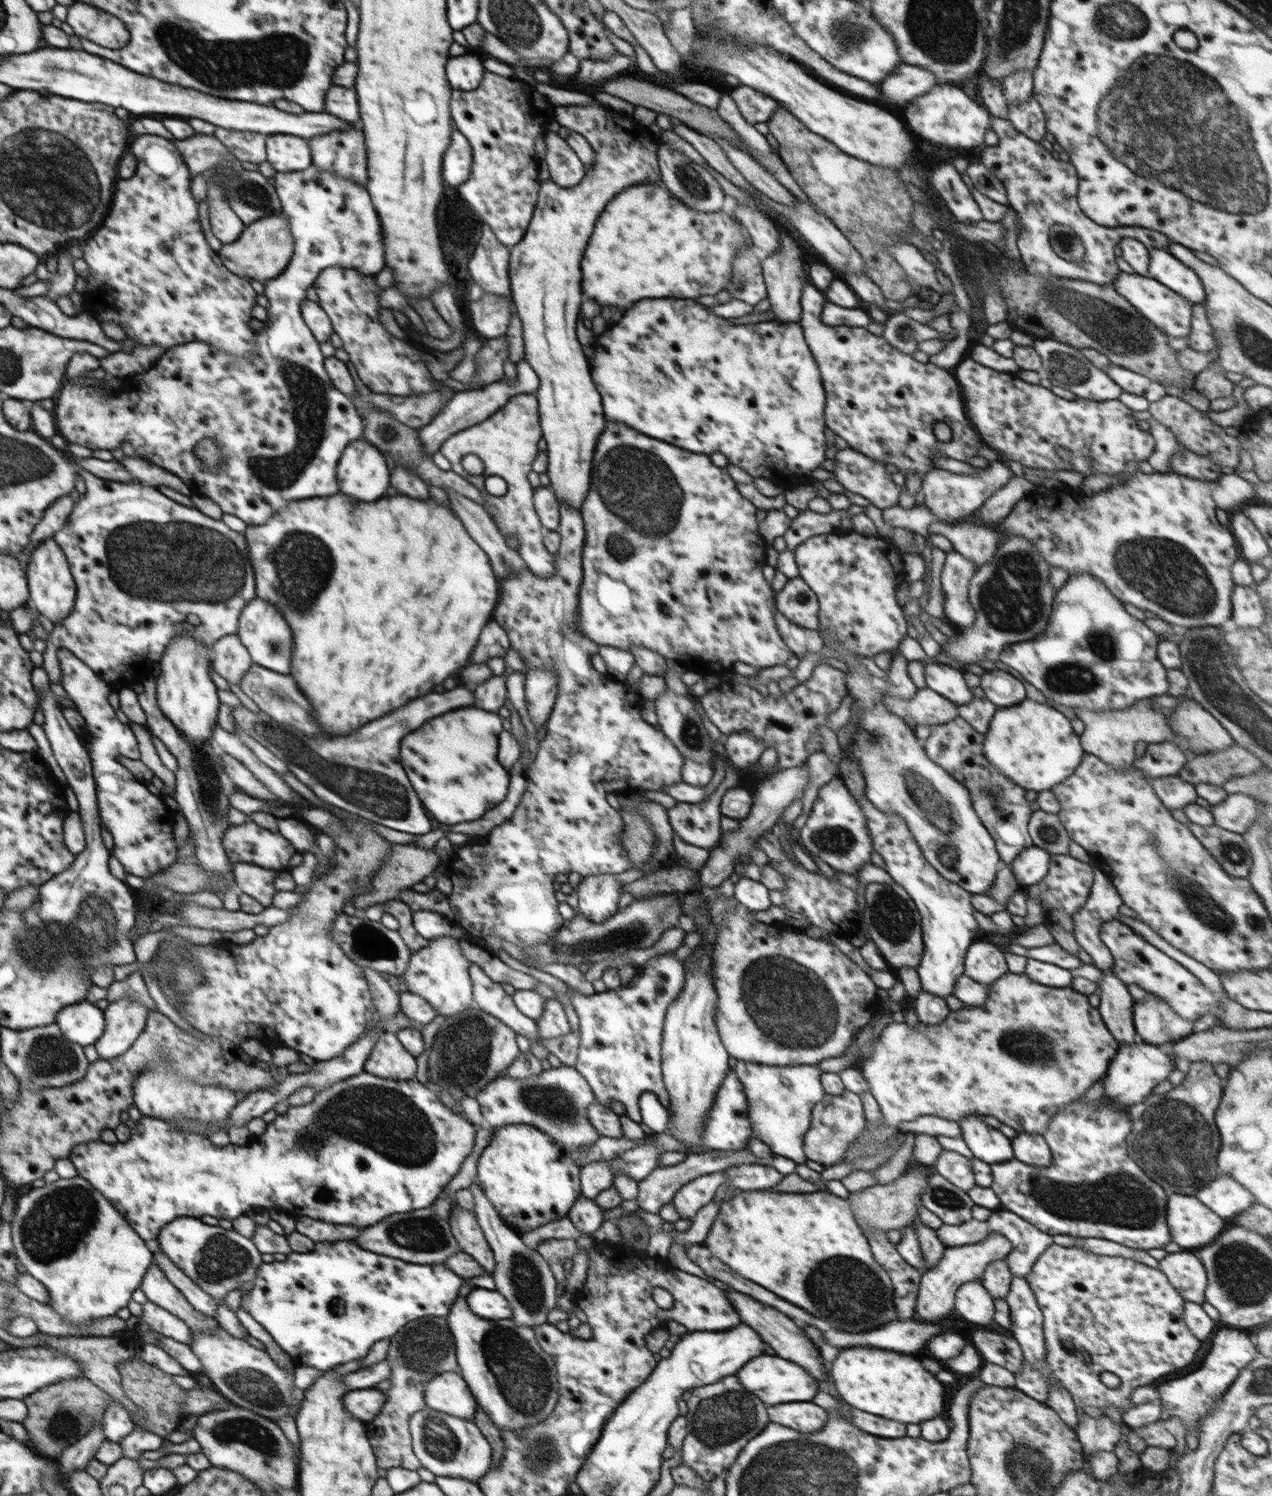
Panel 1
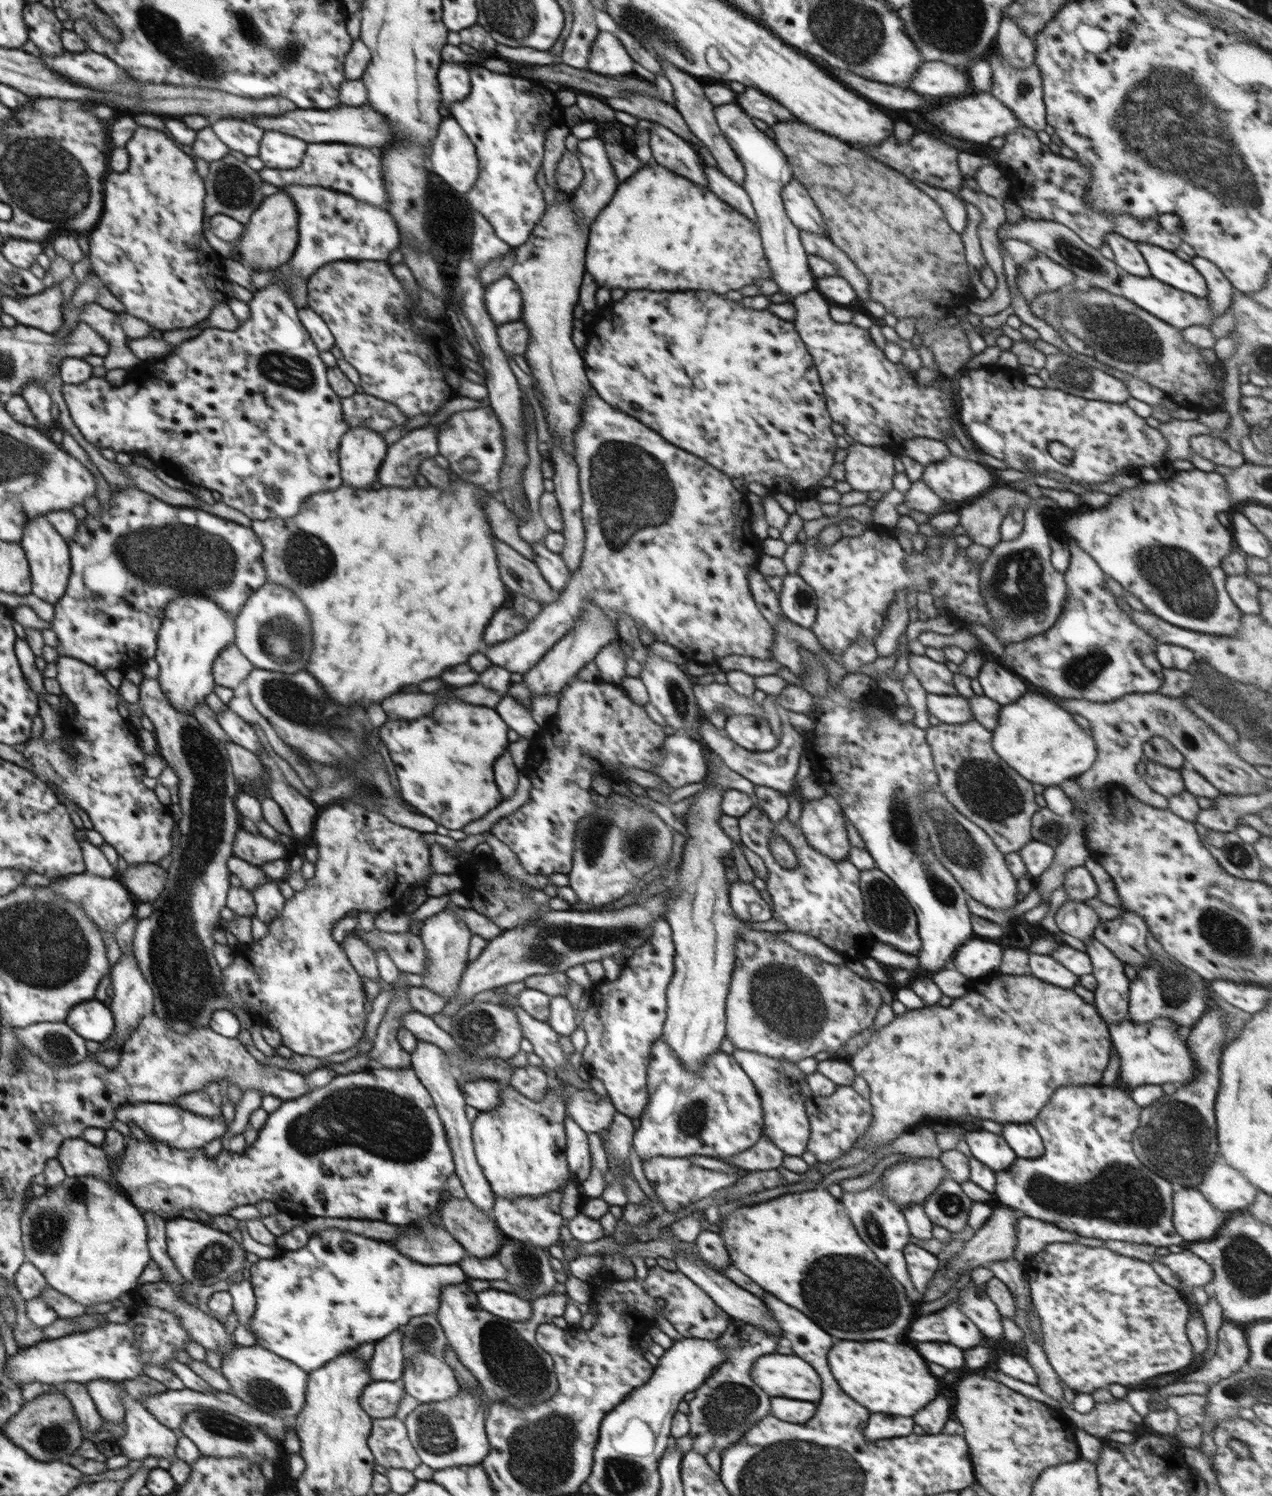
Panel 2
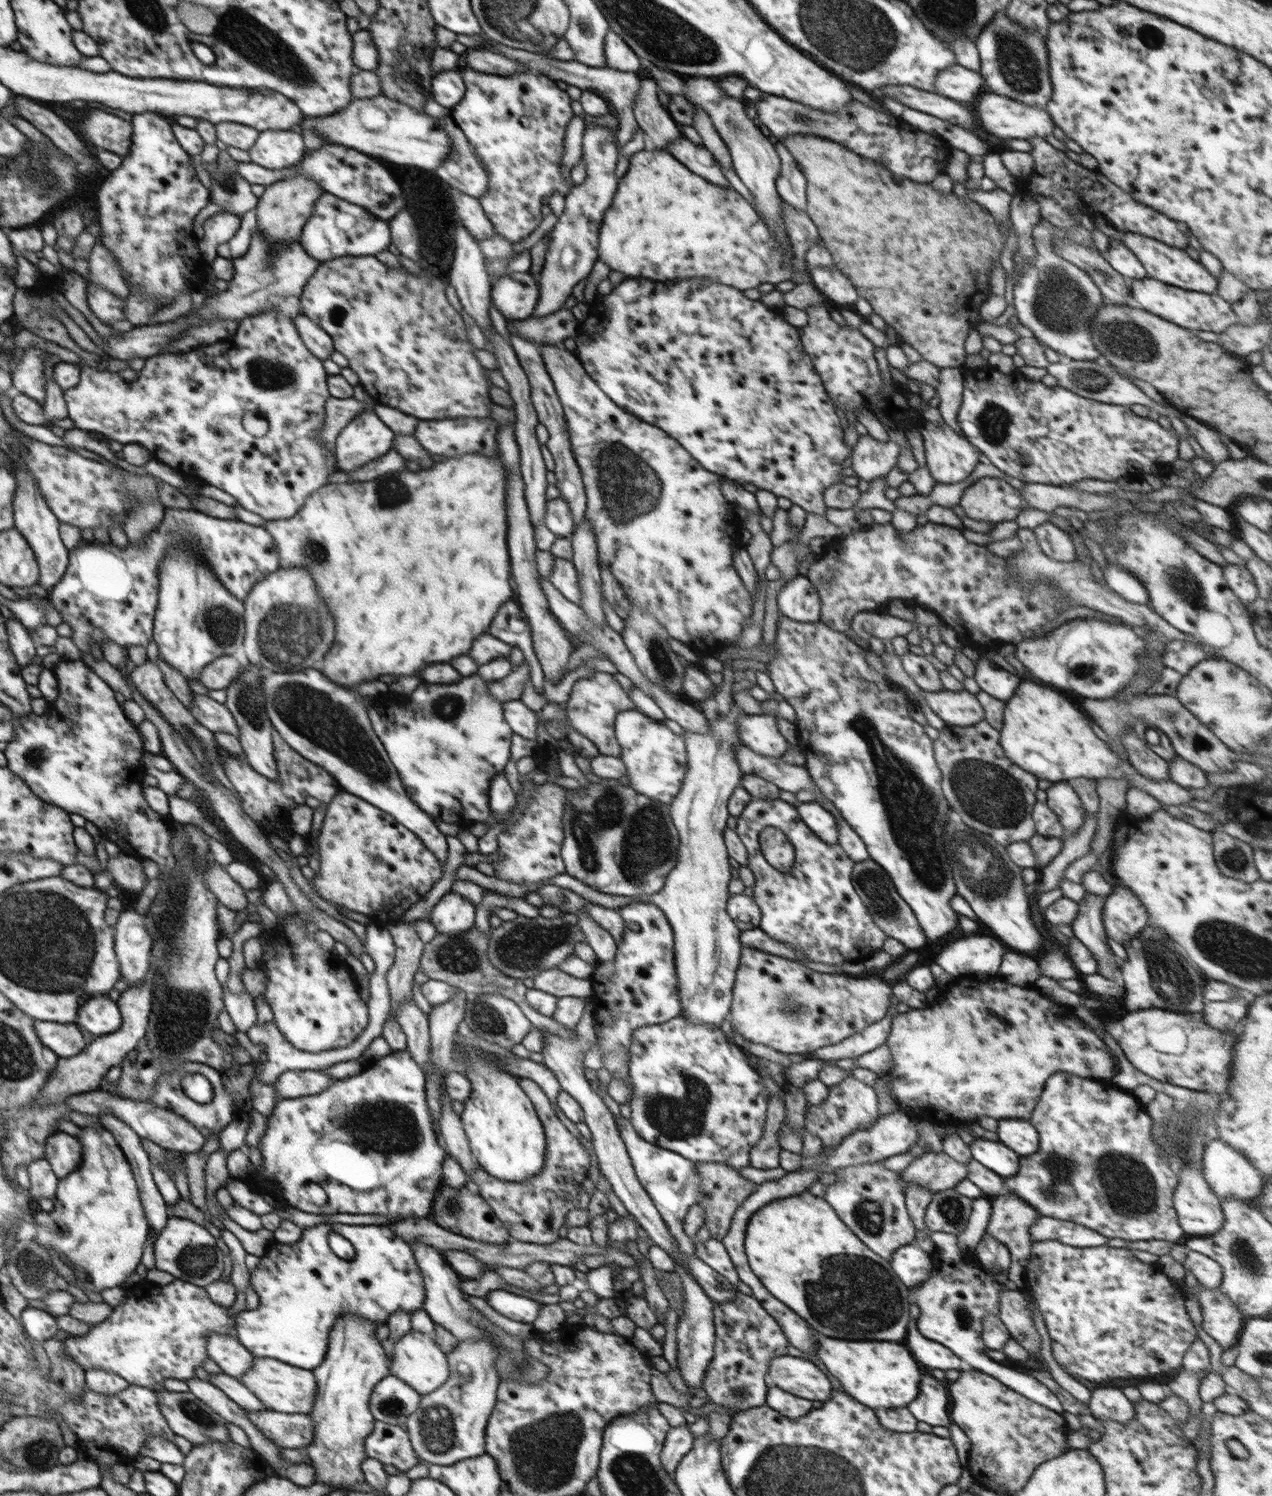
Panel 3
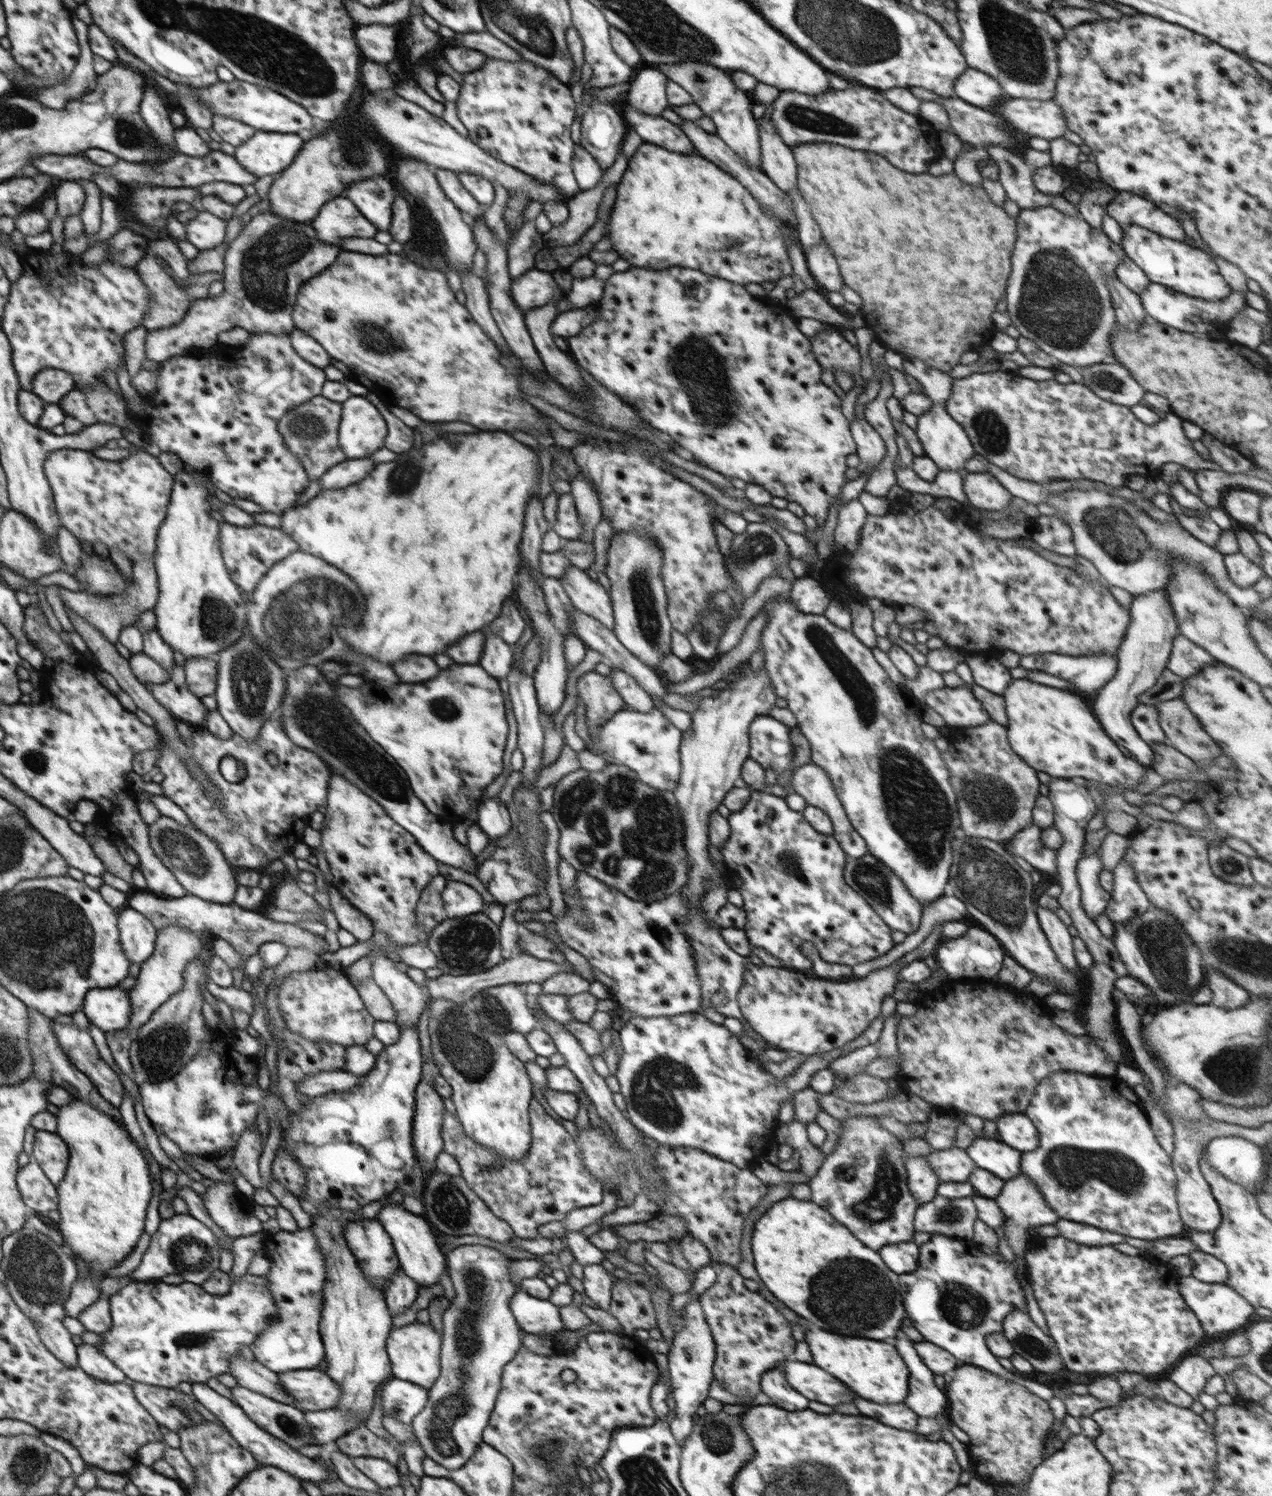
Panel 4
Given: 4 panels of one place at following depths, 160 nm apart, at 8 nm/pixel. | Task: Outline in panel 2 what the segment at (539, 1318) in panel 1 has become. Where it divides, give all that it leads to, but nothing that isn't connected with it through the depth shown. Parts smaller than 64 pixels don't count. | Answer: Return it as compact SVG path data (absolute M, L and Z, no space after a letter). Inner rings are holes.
M419 1039L417 1047L411 1052L411 1068L430 1093L438 1116L446 1129L446 1136L453 1154L454 1172L462 1183L467 1199L471 1200L480 1210L493 1211L495 1194L477 1162L472 1138L472 1123L466 1117L465 1098L456 1081L456 1069L452 1068L448 1057L440 1047L432 1042ZM504 1236L496 1258L506 1268L505 1281L512 1286L513 1293L532 1304L535 1304L537 1298L548 1295L556 1283L560 1282L558 1272L550 1265L550 1253L546 1249Z

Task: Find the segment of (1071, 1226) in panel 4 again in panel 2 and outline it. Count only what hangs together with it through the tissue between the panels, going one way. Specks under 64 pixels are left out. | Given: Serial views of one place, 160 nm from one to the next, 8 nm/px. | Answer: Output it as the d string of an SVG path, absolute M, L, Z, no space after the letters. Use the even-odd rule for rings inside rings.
M1020 1215L1015 1222L1016 1248L1013 1258L1019 1263L1038 1254L1049 1244L1055 1242L1074 1243L1079 1235L1058 1228L1055 1224L1044 1222L1026 1215Z

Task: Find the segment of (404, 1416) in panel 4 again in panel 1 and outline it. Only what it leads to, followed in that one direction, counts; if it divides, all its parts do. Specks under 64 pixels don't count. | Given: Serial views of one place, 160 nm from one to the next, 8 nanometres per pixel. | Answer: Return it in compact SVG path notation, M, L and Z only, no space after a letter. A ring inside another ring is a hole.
M375 1387L372 1389L354 1390L344 1396L344 1409L352 1417L364 1423L378 1417L384 1408L386 1394Z

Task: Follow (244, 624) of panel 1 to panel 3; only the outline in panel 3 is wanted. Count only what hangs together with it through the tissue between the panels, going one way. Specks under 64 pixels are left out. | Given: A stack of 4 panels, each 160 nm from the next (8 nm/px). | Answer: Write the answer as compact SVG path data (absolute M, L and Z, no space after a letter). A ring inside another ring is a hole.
M303 566L279 567L264 580L257 582L243 600L245 635L242 646L249 662L264 671L287 672L288 674L308 669L320 671L321 666L324 666L324 654L328 652L334 640L334 620L328 614L328 610L324 610L324 602L320 602L320 594L316 594L314 580L302 568Z

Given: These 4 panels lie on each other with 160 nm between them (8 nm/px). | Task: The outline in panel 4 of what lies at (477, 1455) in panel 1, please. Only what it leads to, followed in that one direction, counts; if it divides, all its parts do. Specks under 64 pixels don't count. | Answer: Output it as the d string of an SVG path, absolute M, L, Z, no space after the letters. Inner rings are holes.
M460 1245L446 1249L447 1272L454 1286L456 1297L443 1314L441 1342L441 1374L432 1388L428 1389L428 1402L411 1425L426 1456L448 1470L456 1470L483 1444L484 1429L489 1423L496 1398L501 1390L504 1367L512 1361L521 1347L520 1327L509 1307L509 1300L520 1290L511 1280L509 1270L514 1261L496 1249L482 1245Z

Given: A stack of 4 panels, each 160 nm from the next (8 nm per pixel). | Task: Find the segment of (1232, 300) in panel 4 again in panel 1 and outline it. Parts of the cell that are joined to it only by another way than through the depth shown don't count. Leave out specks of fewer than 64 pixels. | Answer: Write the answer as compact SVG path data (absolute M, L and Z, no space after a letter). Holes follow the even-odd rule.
M1120 272L1112 282L1113 289L1126 298L1126 300L1142 313L1144 318L1147 318L1154 326L1157 326L1168 337L1180 338L1188 336L1191 323L1193 322L1193 307L1194 304L1188 299L1180 296L1177 292L1170 290L1161 282L1150 276L1136 274L1128 274Z

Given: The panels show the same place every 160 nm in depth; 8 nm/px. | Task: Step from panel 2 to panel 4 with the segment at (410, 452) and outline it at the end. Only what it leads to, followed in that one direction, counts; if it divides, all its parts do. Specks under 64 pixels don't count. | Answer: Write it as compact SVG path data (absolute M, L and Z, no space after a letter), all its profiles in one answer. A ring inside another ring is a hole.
M368 457L339 462L318 480L321 491L343 489L360 483L362 479L370 475L374 467L376 467L376 464Z

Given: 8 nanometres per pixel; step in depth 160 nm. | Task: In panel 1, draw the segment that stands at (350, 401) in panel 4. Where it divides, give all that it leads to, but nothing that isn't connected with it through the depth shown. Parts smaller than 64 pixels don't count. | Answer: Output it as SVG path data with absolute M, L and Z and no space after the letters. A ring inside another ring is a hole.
M363 438L344 450L336 475L342 493L364 502L382 498L390 486L390 471L384 454Z

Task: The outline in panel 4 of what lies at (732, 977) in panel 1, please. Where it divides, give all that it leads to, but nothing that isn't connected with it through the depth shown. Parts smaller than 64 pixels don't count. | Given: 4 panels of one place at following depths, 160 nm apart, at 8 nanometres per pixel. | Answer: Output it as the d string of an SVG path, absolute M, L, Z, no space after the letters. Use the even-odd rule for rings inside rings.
M748 959L748 966L743 974L743 983L740 987L737 1001L742 1012L742 1018L756 1034L760 1035L773 1048L792 1051L806 1056L842 1048L867 1031L870 1024L881 1015L884 999L893 994L898 984L900 960L892 965L875 970L864 978L852 981L823 979L810 976L804 971L796 971L784 967L774 968L765 964L752 964Z

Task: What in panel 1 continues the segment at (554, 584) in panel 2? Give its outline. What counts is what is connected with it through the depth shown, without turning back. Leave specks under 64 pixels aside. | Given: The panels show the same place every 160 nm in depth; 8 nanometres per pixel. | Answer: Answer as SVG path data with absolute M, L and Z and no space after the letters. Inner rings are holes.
M517 394L484 422L452 434L441 445L439 452L450 461L455 474L480 490L485 504L489 506L487 512L499 528L500 534L505 538L518 539L518 555L527 568L537 577L547 579L556 574L555 558L544 547L545 529L535 511L534 489L528 482L528 474L533 471L533 462L539 453L538 442L543 438L538 404L535 394ZM467 454L476 454L484 462L482 474L471 476L462 468L462 458ZM490 476L499 476L508 484L504 495L494 496L486 491L485 481Z

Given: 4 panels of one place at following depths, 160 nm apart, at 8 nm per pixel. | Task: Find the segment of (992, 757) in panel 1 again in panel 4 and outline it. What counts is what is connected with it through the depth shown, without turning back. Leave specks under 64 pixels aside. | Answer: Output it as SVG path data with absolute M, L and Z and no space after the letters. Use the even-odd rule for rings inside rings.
M1013 680L1006 688L1003 697L1008 717L1007 739L1012 750L1034 770L1046 772L1054 779L1066 778L1080 782L1096 780L1103 784L1117 784L1117 786L1129 786L1129 788L1137 786L1145 775L1145 766L1120 751L1118 745L1102 728L1101 722L1094 718L1090 706L1080 696L1068 694L1058 688L1050 688L1044 684L1036 684L1030 680Z

